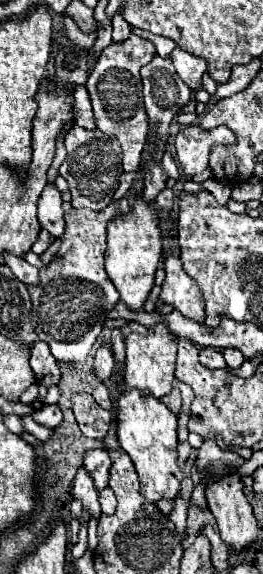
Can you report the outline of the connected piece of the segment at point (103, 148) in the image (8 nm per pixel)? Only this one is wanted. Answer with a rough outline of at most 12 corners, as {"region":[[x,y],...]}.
{"region":[[71,126],[59,174],[71,206],[101,212],[119,186],[115,136]]}

